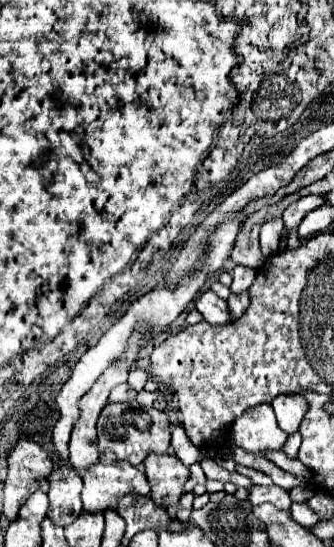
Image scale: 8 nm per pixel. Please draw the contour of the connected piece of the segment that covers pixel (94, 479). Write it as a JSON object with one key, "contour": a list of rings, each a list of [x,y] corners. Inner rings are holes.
{"contour":[[[106,451],[100,456],[99,463],[91,465],[91,469],[83,473],[85,487],[81,491],[81,501],[85,511],[97,513],[115,509],[117,501],[129,493],[149,495],[145,473],[127,461],[115,460],[115,454]]]}

